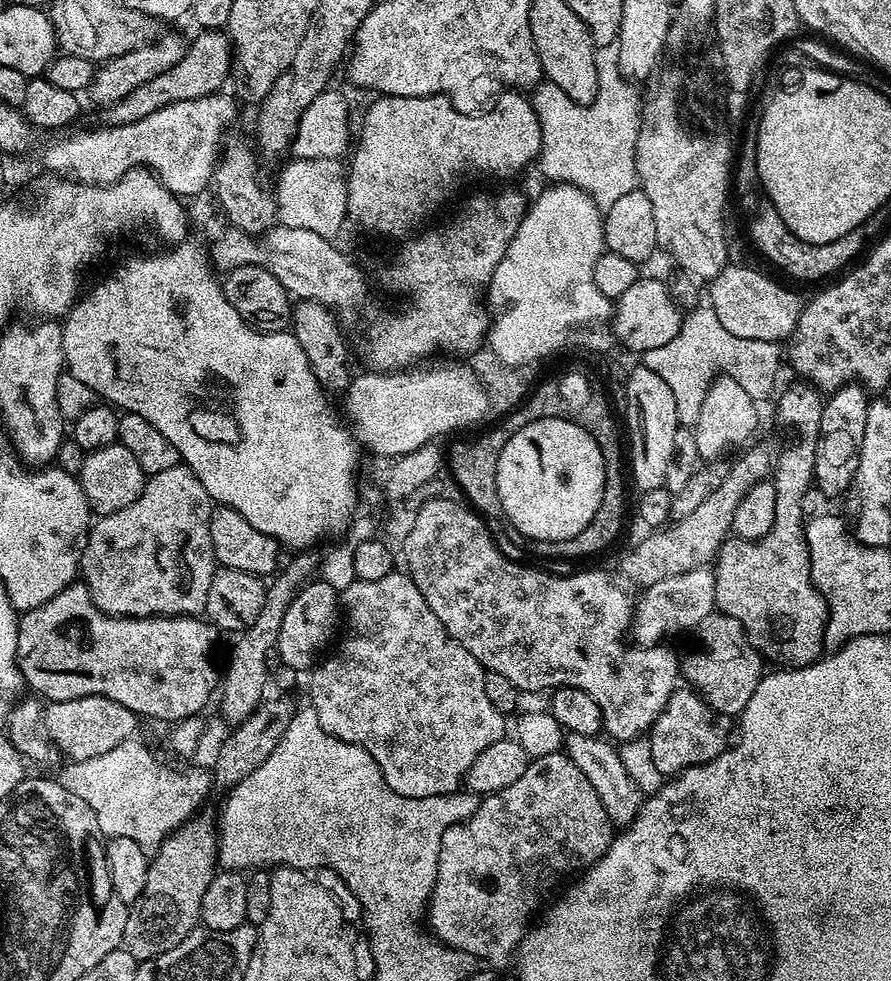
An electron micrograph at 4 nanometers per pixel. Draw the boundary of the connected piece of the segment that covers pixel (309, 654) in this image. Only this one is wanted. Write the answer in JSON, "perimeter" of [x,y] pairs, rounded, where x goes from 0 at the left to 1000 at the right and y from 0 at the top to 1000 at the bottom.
{"perimeter":[[[350,591],[338,599],[322,620],[313,642],[310,664],[314,669],[315,678],[324,684],[347,684],[358,670],[357,665],[363,666],[364,659],[371,652],[383,624],[380,602],[370,595]]]}

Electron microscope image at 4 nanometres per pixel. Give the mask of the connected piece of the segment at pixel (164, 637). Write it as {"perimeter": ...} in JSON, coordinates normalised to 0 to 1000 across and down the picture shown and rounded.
{"perimeter":[[[82,593],[51,616],[26,625],[20,635],[18,678],[28,698],[51,715],[112,708],[136,717],[154,731],[172,730],[175,734],[201,736],[221,731],[244,704],[245,681],[242,685],[238,664],[242,661],[245,644],[223,627],[125,628],[105,618],[94,594]]]}

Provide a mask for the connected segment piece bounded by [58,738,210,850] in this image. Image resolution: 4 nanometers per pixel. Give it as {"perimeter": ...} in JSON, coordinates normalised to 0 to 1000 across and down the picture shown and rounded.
{"perimeter":[[[147,752],[136,756],[128,765],[122,765],[108,773],[73,778],[73,783],[65,788],[65,794],[70,801],[74,801],[74,805],[79,805],[79,809],[88,809],[88,813],[92,813],[97,822],[105,826],[105,834],[112,843],[113,853],[147,854],[163,866],[174,866],[196,844],[201,844],[221,831],[223,824],[220,823],[228,818],[229,810],[233,807],[236,791],[235,788],[232,791],[229,787],[219,787],[215,783],[209,784],[208,787],[196,787],[195,784],[178,779],[174,769],[155,753]]]}

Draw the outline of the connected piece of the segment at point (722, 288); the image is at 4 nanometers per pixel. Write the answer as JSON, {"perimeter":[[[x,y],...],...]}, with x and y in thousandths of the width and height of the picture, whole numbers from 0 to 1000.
{"perimeter":[[[816,271],[797,285],[792,302],[797,305],[797,313],[806,320],[806,328],[819,336],[819,340],[828,340],[828,345],[842,345],[851,349],[880,349],[889,343],[900,315],[897,306],[884,294],[879,294],[871,285],[847,277],[843,271]]]}

